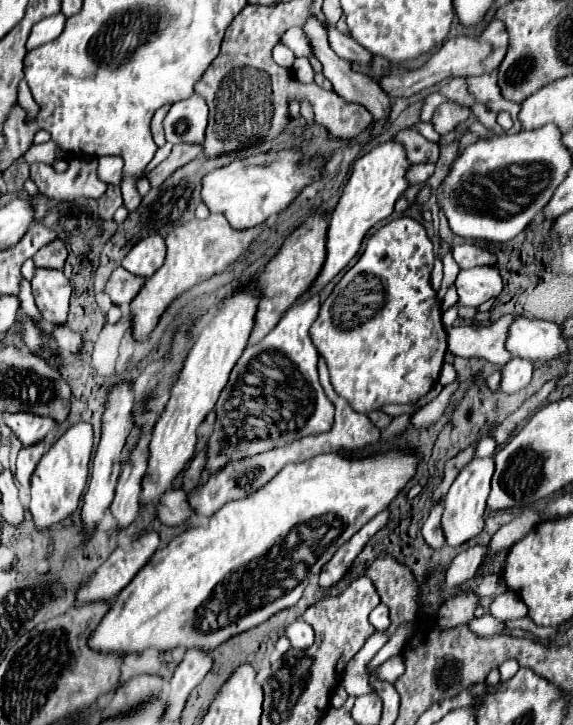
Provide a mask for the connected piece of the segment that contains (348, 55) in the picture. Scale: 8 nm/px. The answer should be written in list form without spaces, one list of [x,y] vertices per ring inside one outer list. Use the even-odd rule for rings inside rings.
[[[326,25],[326,31],[328,31],[328,43],[338,57],[348,59],[352,63],[362,63],[362,65],[370,63],[372,55],[366,49],[362,49],[362,45],[358,45],[350,35],[340,33],[334,25]]]

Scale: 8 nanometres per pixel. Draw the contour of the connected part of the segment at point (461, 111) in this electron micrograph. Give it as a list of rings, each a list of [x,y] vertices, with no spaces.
[[[446,101],[438,107],[438,113],[434,115],[434,129],[440,135],[450,133],[450,123],[464,123],[470,117],[470,109],[456,105],[452,101]]]

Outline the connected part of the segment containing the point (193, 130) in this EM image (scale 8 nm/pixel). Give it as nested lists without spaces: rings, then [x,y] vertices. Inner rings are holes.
[[[194,93],[192,97],[178,101],[170,107],[164,119],[166,141],[172,145],[202,143],[206,125],[208,125],[208,105],[204,97]]]

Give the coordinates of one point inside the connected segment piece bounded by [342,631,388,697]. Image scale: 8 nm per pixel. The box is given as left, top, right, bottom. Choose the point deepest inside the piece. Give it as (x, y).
(355, 680)

